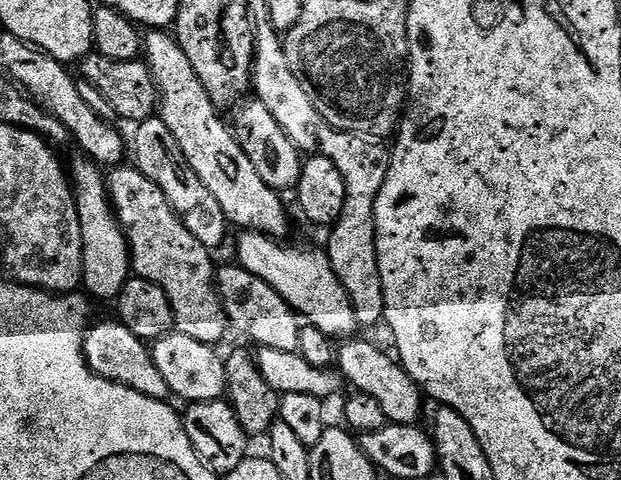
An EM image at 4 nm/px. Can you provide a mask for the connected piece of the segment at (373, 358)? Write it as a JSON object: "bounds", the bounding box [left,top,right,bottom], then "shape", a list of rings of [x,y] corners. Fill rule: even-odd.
{"bounds":[339,341,424,425],"shape":[[[345,341],[339,347],[339,373],[347,381],[349,378],[356,385],[355,389],[359,393],[374,396],[374,400],[378,400],[378,404],[382,404],[382,412],[386,412],[391,425],[417,425],[422,412],[422,400],[424,401],[423,390],[417,381],[404,370],[391,353],[388,355],[386,351],[379,350],[372,342],[356,341]]]}

